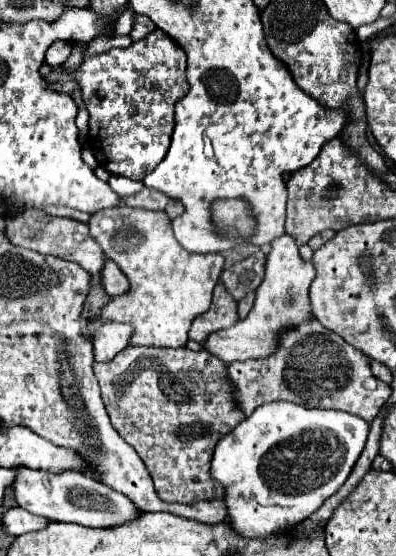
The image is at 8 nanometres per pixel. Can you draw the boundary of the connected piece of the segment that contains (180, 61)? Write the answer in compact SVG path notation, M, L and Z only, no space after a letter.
M153 30L129 48L111 48L99 56L85 58L73 76L65 78L53 70L45 80L49 80L57 92L65 94L81 86L89 112L87 146L93 150L99 166L115 176L143 180L169 150L173 108L189 90L185 60L185 52L163 30Z

